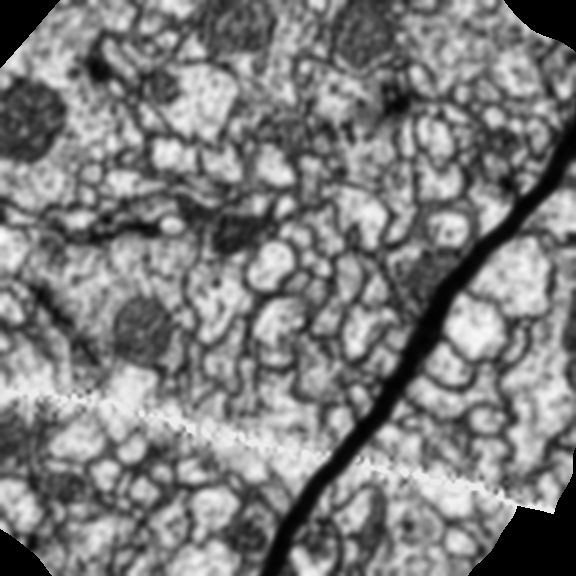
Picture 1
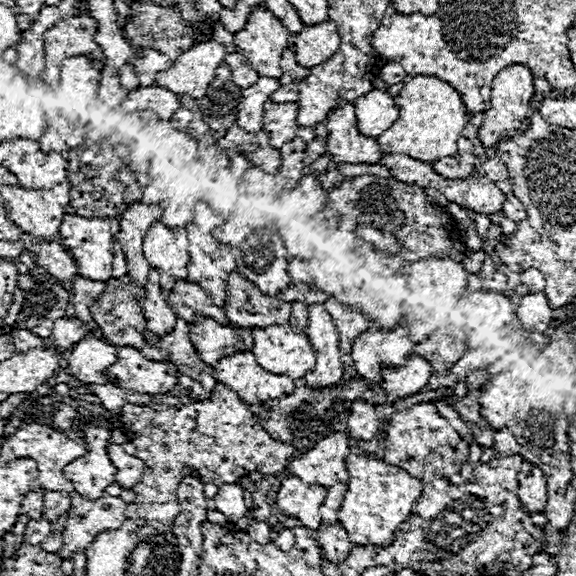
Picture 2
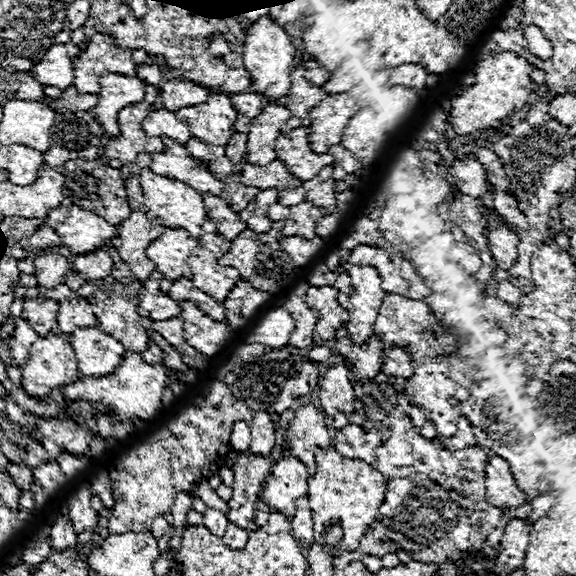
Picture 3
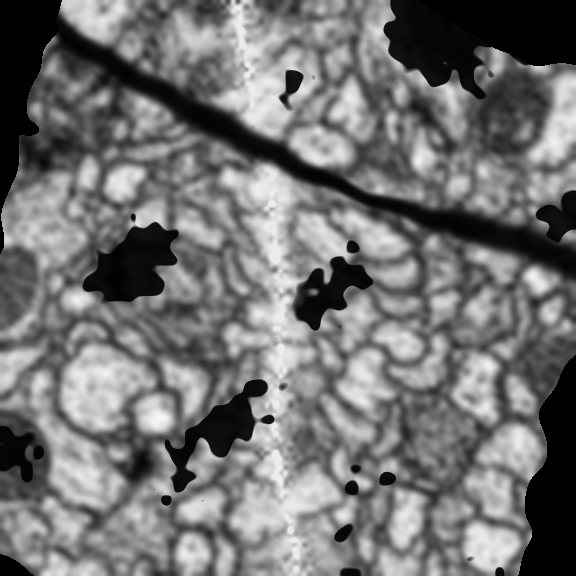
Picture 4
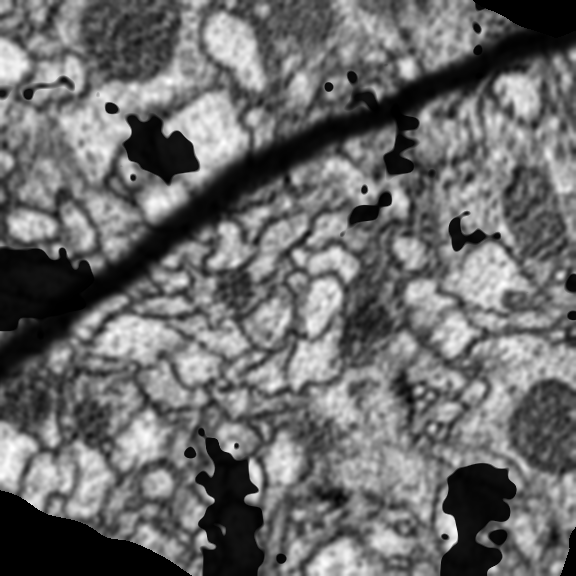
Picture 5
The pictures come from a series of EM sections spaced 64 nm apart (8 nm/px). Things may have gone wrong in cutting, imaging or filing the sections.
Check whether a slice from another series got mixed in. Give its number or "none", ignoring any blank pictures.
none

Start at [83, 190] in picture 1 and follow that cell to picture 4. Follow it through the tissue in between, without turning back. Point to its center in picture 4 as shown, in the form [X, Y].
[422, 163]

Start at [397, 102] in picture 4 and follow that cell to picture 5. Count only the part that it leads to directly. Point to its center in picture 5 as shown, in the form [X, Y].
[473, 393]

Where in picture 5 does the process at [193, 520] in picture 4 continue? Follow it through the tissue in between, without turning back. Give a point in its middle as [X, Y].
[81, 232]

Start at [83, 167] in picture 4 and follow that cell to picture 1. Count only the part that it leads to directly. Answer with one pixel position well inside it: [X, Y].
[461, 92]

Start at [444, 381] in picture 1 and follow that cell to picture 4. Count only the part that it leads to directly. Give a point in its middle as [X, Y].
[192, 382]

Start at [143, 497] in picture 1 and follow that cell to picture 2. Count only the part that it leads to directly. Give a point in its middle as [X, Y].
[54, 259]

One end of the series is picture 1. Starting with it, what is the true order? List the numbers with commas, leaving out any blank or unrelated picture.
1, 3, 5, 2, 4

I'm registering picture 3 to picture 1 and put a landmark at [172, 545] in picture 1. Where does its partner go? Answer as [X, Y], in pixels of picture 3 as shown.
[26, 224]

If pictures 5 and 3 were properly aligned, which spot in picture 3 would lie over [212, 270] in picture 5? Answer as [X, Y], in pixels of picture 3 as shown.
[286, 245]

